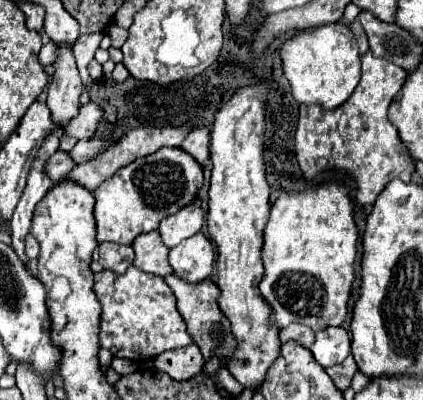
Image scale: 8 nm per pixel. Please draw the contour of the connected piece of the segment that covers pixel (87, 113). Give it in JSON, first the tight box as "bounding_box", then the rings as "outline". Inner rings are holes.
{"bounding_box":[65,102,103,140],"outline":[[[87,102],[87,104],[81,106],[79,116],[73,118],[71,124],[65,128],[65,134],[67,136],[75,136],[77,140],[93,138],[101,116],[103,116],[103,110],[95,102]]]}

